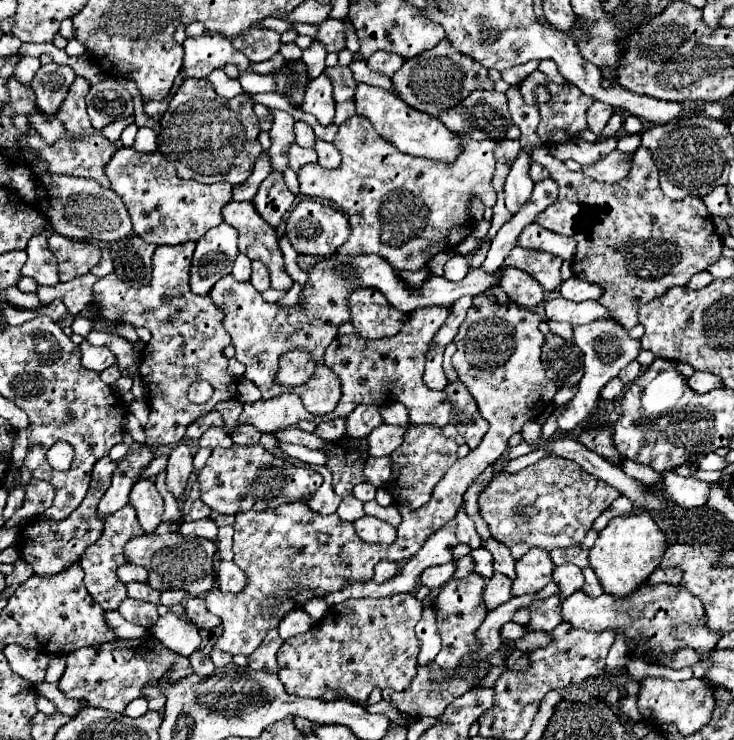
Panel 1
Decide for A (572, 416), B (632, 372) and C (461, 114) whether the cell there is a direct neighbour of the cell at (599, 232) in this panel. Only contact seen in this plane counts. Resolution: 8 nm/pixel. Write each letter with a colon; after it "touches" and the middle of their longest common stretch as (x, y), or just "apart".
A: touches (620, 323)
B: apart
C: touches (508, 108)

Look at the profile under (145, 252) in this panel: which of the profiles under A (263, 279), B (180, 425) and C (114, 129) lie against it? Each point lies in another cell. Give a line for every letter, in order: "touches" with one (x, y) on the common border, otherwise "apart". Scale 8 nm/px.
A: apart
B: touches (144, 284)
C: apart

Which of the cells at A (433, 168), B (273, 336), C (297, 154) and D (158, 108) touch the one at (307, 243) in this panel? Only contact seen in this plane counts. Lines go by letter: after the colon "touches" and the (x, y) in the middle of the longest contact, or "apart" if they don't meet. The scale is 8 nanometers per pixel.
A: touches (349, 227)
B: touches (328, 256)
C: apart
D: apart

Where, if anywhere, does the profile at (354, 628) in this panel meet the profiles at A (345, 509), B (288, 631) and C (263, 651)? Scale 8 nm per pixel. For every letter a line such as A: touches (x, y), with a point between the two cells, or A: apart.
A: apart
B: touches (301, 633)
C: touches (276, 656)

